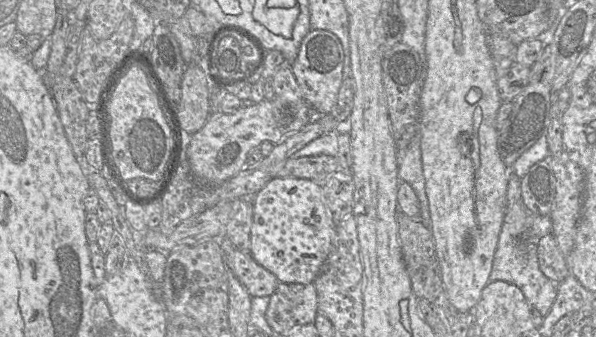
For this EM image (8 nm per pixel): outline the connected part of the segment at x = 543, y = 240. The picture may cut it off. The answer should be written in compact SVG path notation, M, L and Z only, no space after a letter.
M549 233L539 238L536 241L536 248L540 270L553 283L559 285L570 271L554 235Z

